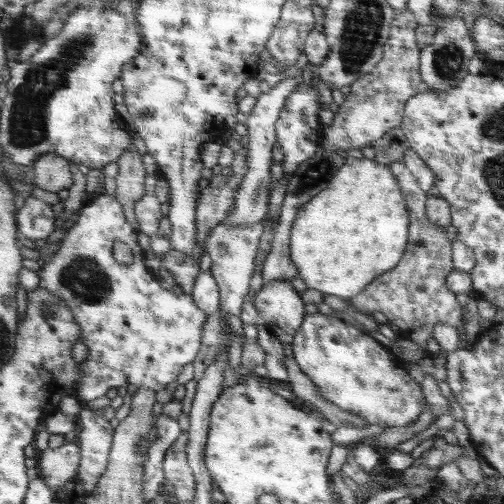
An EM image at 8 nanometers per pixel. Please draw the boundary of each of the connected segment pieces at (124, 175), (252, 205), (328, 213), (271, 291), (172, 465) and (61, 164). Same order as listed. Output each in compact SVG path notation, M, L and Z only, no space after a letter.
M131 144L130 148L118 158L116 164L119 166L118 175L116 175L116 198L123 205L127 221L132 226L139 229L138 221L134 214L136 201L146 194L144 178L147 174L143 165L142 155L138 149Z
M286 78L278 80L276 86L268 90L265 94L261 94L254 105L253 110L248 115L246 127L248 128L247 141L248 149L248 172L242 178L237 191L234 195L232 208L229 210L227 218L221 222L222 225L234 225L235 227L250 226L255 222L263 222L268 216L268 202L270 193L274 187L274 178L270 174L270 166L272 161L272 147L277 141L275 133L275 124L279 121L279 115L283 112L283 106L287 102L287 98L295 92L300 83L300 78Z
M346 157L342 168L339 168L338 172L331 178L327 188L312 197L307 203L304 203L301 206L300 212L298 212L296 218L293 220L289 240L290 259L292 259L292 263L296 265L298 271L297 276L302 278L308 288L319 290L324 295L334 294L334 296L338 296L342 299L357 297L377 276L387 273L398 265L398 262L404 255L406 243L408 242L408 224L409 210L400 192L398 178L389 171L387 165L378 163L375 159L367 159L366 157L362 159Z
M273 280L264 284L255 299L255 308L268 332L282 345L291 345L305 316L304 301L300 300L289 280Z
M185 431L166 451L162 462L165 481L172 488L169 496L174 502L192 503L196 493L196 480L186 458L187 444L188 433Z
M46 153L36 160L35 184L42 190L58 192L72 184L72 173L68 160L56 153Z

